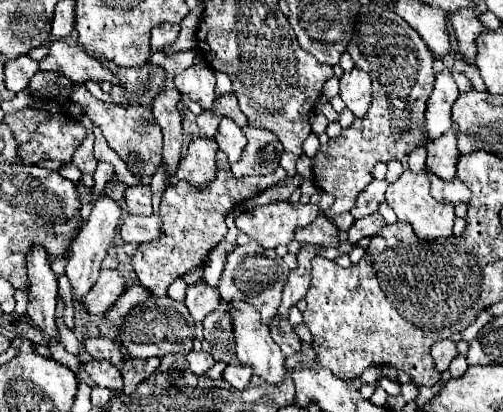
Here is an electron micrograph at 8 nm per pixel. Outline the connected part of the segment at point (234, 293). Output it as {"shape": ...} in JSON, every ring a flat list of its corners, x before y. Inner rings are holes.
{"shape":[[250,241,248,245,236,247,230,253,218,283,218,291,222,301,232,301,232,299,250,301,250,305,254,305,260,311,262,321,270,323,276,317,282,299,282,289,288,281,288,273,290,273,288,265,282,261,282,257,276,255,276,251,262,249,260,245,254,245,254,241]]}

